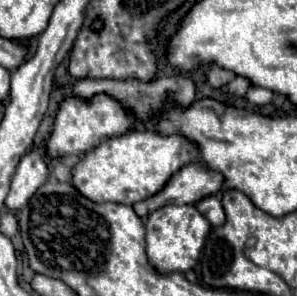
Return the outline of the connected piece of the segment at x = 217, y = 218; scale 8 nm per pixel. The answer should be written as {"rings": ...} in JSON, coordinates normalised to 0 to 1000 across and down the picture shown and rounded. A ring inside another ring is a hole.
{"rings":[[[700,662],[700,669],[673,676],[660,689],[660,703],[667,703],[673,723],[687,723],[700,736],[700,750],[714,764],[747,764],[754,757],[754,709],[747,709],[747,689],[727,662]]]}

